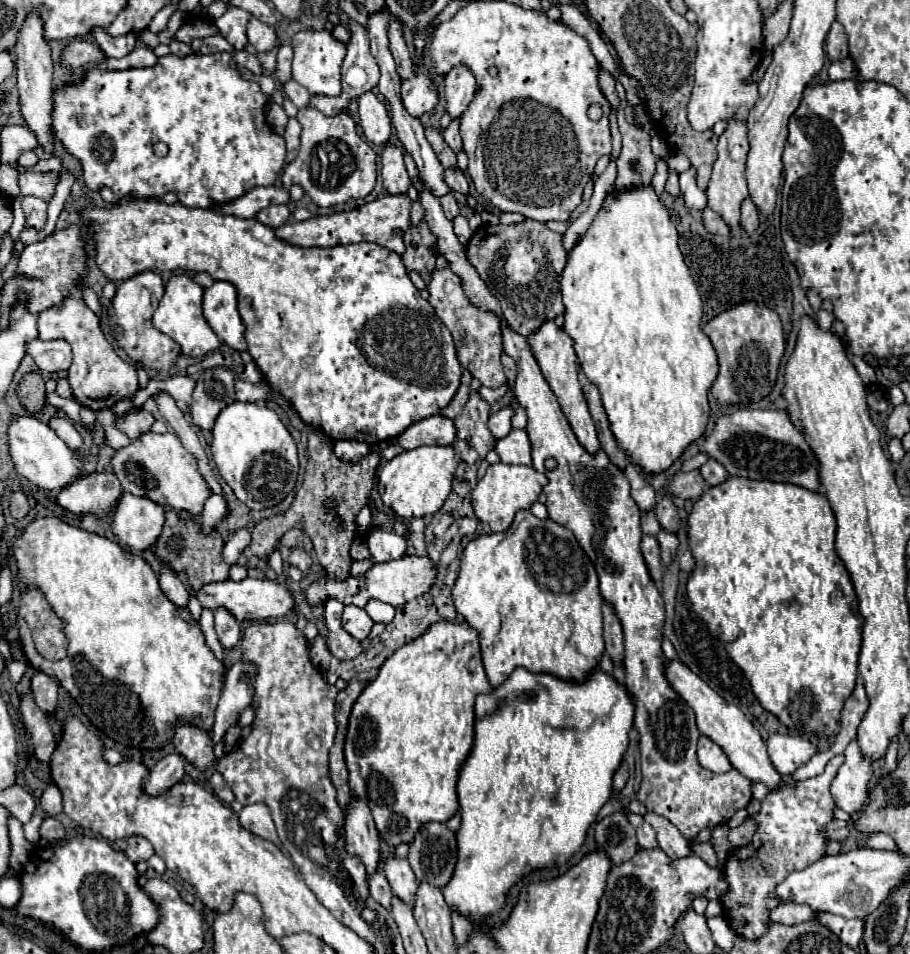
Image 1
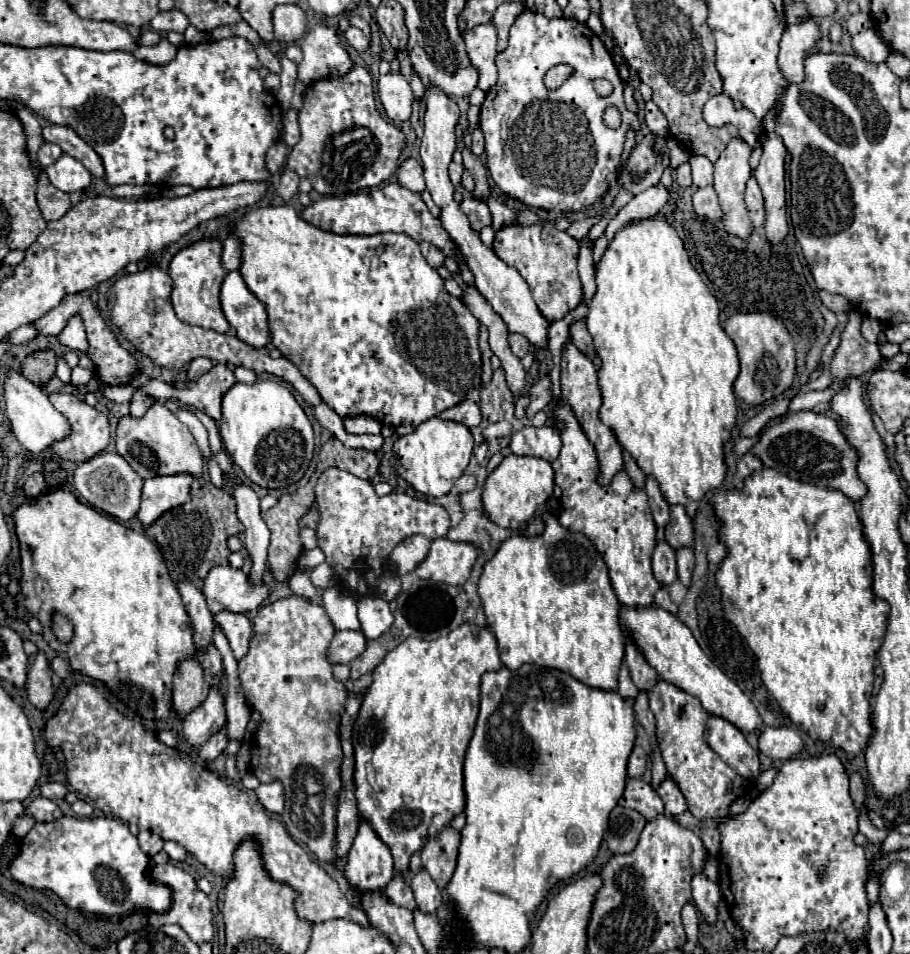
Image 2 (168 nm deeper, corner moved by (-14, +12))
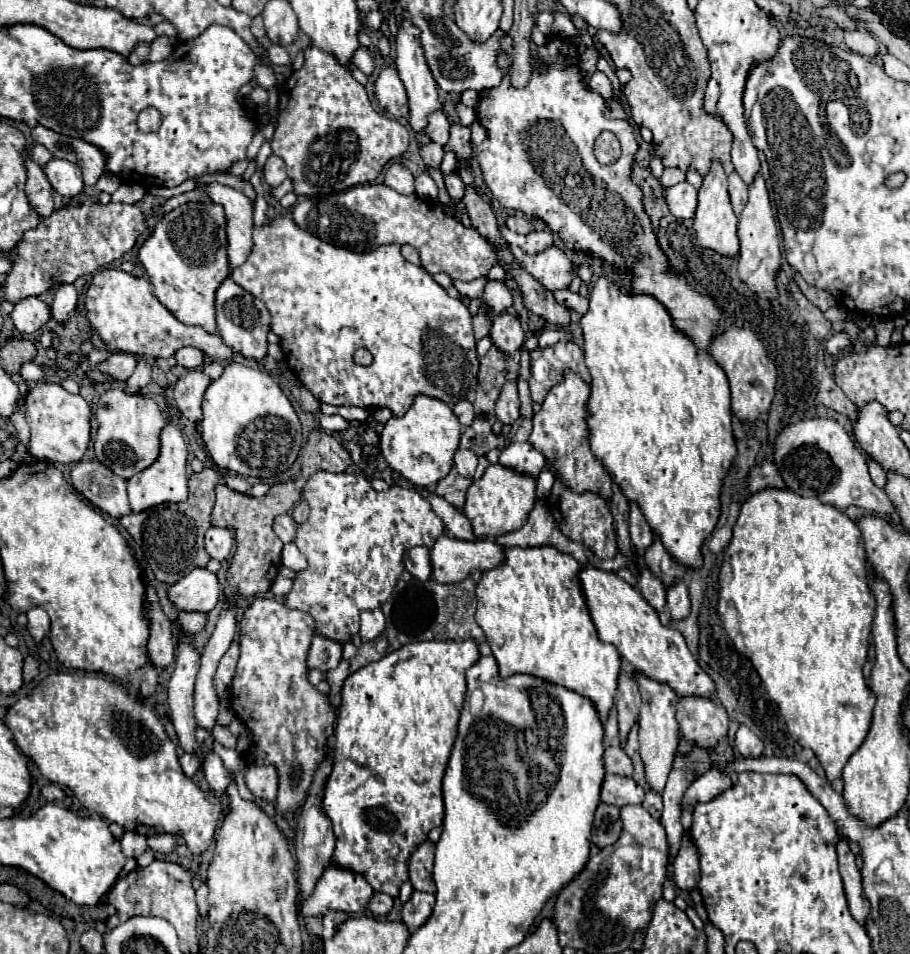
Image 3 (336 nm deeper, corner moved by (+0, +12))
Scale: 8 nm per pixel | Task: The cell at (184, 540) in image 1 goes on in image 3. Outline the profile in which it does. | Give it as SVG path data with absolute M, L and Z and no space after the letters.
M214 469L192 473L188 481L190 495L184 503L162 503L158 507L150 507L142 513L130 513L120 519L120 525L142 547L146 563L158 581L172 585L174 581L186 577L190 569L206 567L210 561L210 555L204 549L204 533L212 527L210 513L214 509L214 489L218 483L220 473Z

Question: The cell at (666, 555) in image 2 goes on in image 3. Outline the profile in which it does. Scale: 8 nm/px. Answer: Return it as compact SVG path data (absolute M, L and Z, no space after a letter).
M646 565L642 567L638 575L638 583L640 583L640 593L644 595L644 599L656 611L662 611L666 603L666 587L662 585L662 581L658 581L658 577L654 577L654 573L650 573L650 569L646 569Z

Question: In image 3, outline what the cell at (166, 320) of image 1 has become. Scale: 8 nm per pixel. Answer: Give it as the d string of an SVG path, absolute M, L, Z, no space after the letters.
M186 203L164 215L152 237L146 239L138 253L158 301L178 321L186 325L200 325L208 333L216 333L214 293L230 273L224 227L226 219L220 205Z

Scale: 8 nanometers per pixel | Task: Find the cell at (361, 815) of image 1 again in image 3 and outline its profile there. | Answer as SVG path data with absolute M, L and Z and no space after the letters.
M332 863L320 881L316 883L314 893L302 905L302 915L324 915L328 911L346 911L358 913L366 909L374 889L366 881L362 873L354 873L352 869L344 869Z

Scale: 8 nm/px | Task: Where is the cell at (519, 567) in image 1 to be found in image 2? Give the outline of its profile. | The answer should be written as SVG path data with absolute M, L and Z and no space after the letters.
M542 513L546 529L540 537L512 535L502 541L496 555L484 565L478 593L484 603L488 627L494 631L502 663L516 671L524 663L550 667L572 675L588 687L618 689L618 671L624 661L624 635L620 631L620 601L610 585L604 559L582 533L564 529L554 515Z

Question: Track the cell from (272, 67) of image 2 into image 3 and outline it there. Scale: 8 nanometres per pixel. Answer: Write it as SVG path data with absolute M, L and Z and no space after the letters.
M258 63L256 67L254 67L254 77L256 77L256 81L258 81L258 85L262 87L262 89L272 89L274 85L276 85L276 79L274 79L274 71L272 71L272 67L268 67L268 65L262 65L262 63Z

